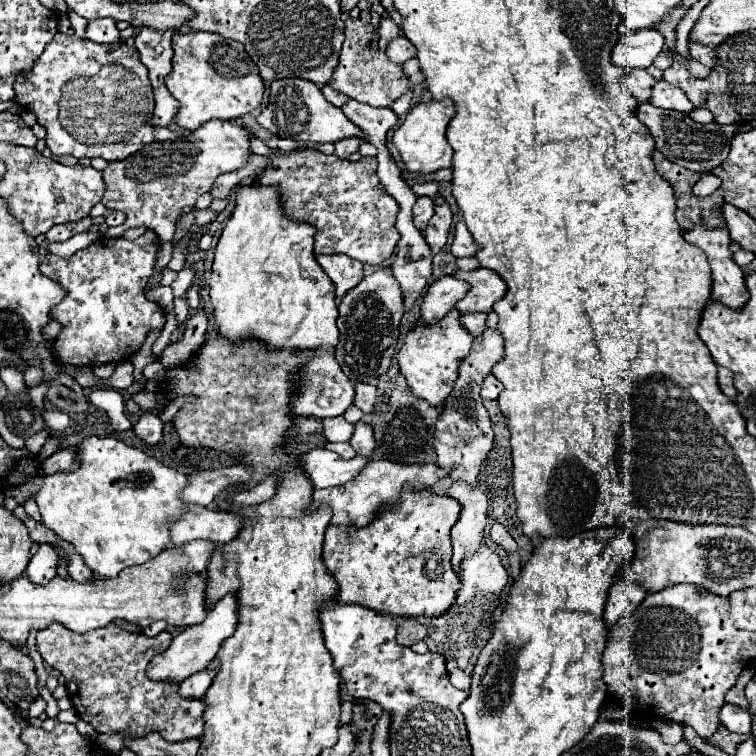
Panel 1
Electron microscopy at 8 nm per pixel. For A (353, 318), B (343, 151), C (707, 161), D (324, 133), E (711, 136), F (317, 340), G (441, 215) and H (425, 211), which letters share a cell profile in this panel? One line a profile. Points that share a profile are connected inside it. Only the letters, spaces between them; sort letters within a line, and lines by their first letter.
A
B
C E
D
F
G
H

